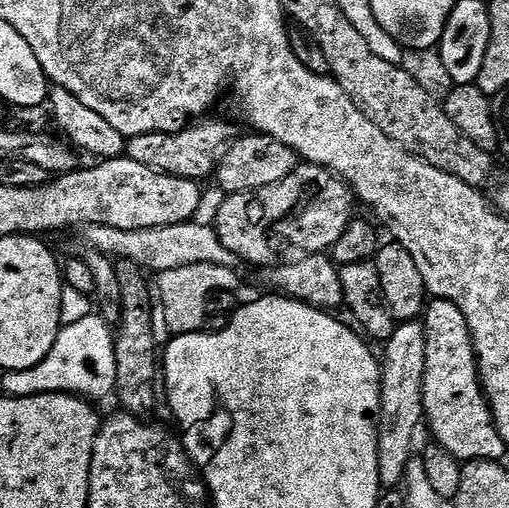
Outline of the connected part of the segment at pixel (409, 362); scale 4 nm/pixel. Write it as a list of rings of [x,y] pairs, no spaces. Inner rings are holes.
[[[417,320],[414,322],[399,323],[394,332],[394,336],[390,336],[390,340],[383,343],[382,350],[384,350],[384,358],[382,354],[382,365],[380,367],[380,431],[378,432],[378,476],[380,477],[380,485],[384,488],[396,488],[404,481],[404,473],[410,464],[410,460],[414,456],[412,445],[416,442],[416,433],[419,432],[420,426],[422,430],[422,423],[426,418],[426,411],[424,408],[424,381],[426,380],[426,332],[424,331],[423,321]]]

